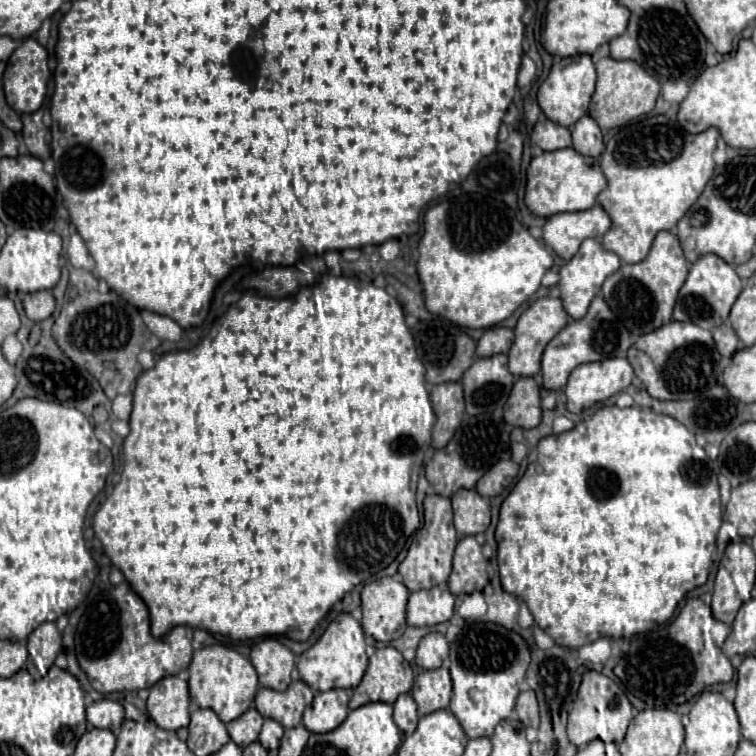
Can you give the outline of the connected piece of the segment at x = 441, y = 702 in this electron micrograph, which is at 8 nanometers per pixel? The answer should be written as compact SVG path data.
M447 668L421 672L411 688L411 696L417 702L419 716L447 708L451 694L453 694L453 684Z

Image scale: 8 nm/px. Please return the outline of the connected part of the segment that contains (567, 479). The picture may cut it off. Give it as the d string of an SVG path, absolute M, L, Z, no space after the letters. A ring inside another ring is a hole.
M603 406L587 422L577 424L573 430L541 438L537 444L537 456L533 462L529 462L529 470L525 470L515 488L503 500L495 530L501 586L505 592L513 594L529 606L537 626L543 628L559 646L577 650L589 642L595 642L599 636L631 638L633 634L651 630L655 624L671 620L683 596L689 590L707 582L721 520L721 498L717 476L713 472L713 462L707 458L705 450L695 442L695 436L681 422L665 414L657 414L649 408Z

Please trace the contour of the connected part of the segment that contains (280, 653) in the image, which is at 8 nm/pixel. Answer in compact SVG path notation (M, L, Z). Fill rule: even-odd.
M265 638L251 648L251 662L259 674L259 684L273 690L285 690L291 684L295 654L273 638Z

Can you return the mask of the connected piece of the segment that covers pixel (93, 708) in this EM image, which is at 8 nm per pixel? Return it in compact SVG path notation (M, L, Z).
M99 700L87 708L87 722L95 728L107 728L117 734L123 720L125 720L123 706L115 700Z

